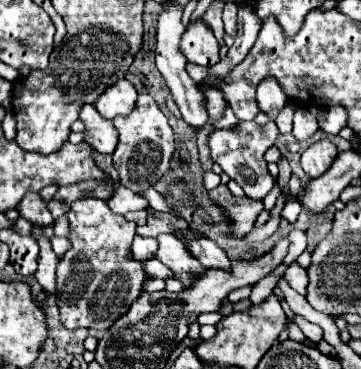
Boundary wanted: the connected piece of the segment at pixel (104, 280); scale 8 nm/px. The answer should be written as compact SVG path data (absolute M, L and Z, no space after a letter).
M96 198L73 202L67 218L72 248L60 258L56 268L56 304L60 308L60 320L68 330L80 326L108 330L108 326L126 314L128 306L142 294L142 282L146 280L142 262L130 258L136 224L110 212L107 203Z

